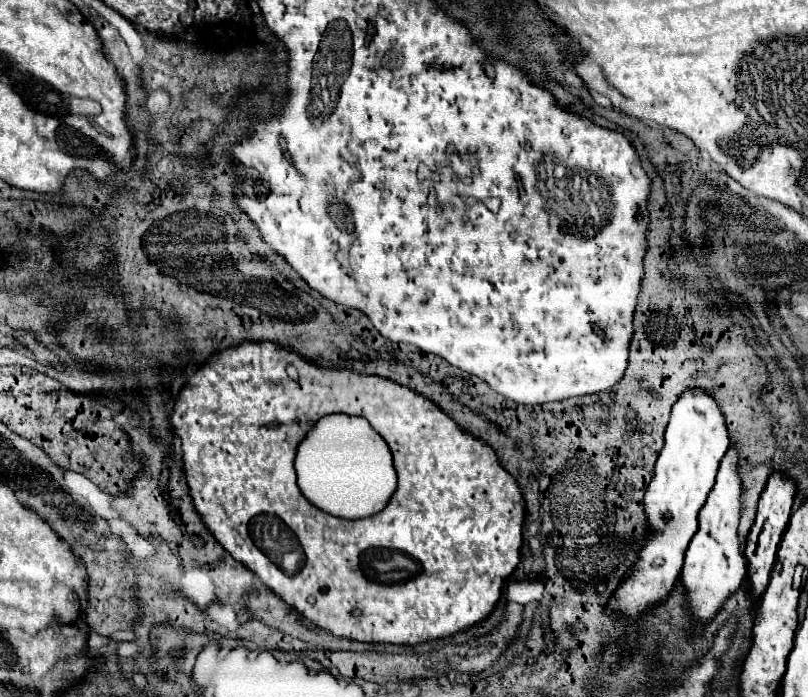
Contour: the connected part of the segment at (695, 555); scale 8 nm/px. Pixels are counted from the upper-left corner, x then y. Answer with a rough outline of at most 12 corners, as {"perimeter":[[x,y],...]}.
{"perimeter":[[739,449],[699,511],[681,581],[705,625],[745,581]]}

